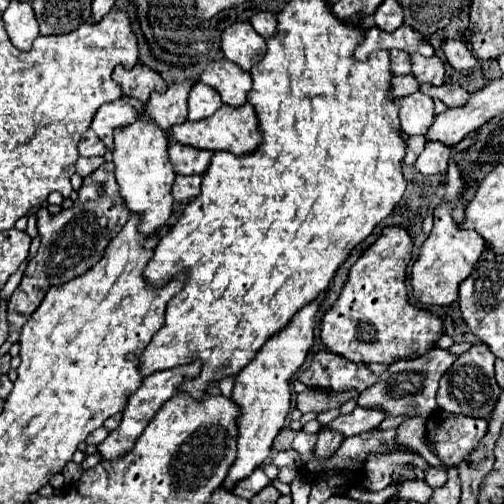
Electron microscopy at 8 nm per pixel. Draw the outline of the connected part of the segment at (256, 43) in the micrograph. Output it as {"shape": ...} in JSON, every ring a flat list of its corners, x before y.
{"shape":[[234,23,222,33,222,51,228,61,236,63,242,71,250,71,266,51,266,39,260,37,250,23]]}

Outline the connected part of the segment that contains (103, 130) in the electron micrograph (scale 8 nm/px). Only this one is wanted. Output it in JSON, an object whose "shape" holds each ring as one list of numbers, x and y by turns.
{"shape":[[118,99,114,103,106,103,102,105,92,121,92,129,94,133,104,141,104,145,112,151,114,149,114,131,128,127,136,121,138,113,132,105,128,105,124,99]]}

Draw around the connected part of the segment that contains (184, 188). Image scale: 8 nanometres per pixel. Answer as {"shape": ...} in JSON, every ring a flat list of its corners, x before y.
{"shape":[[188,175,188,177,176,177,174,181,174,187,172,187,172,195,176,201,182,201,182,199,194,199,200,195,200,183,202,183,202,177,200,175]]}

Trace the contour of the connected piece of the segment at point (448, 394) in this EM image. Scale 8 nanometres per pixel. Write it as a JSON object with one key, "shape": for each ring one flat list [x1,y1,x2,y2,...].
{"shape":[[476,343,470,351,462,353,456,359,456,363,440,379,440,389,436,393,438,407,452,415,468,415,468,417,488,419,488,415,494,411,498,395,502,391,494,377,494,361,496,361,496,357,484,343]]}

